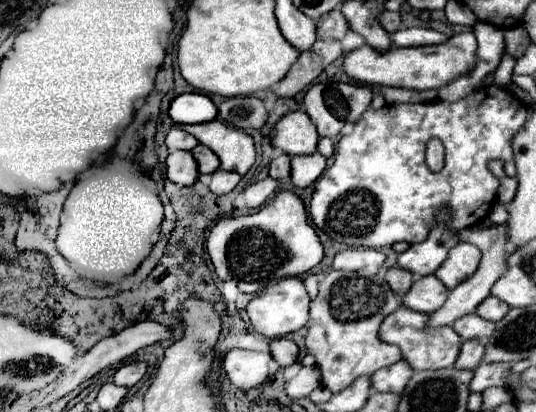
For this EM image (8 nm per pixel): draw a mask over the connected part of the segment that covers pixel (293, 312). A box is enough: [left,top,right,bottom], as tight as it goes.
[246,278,310,340]

